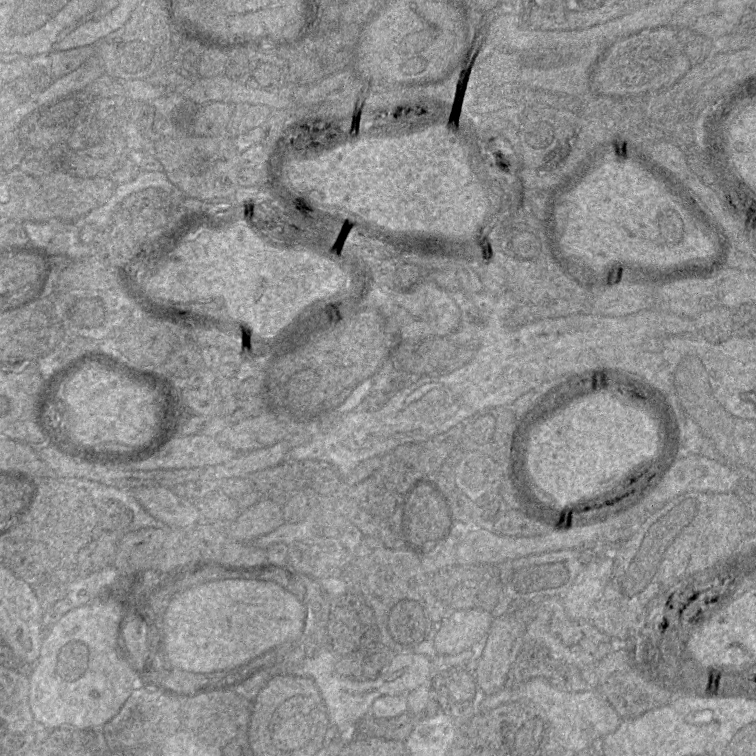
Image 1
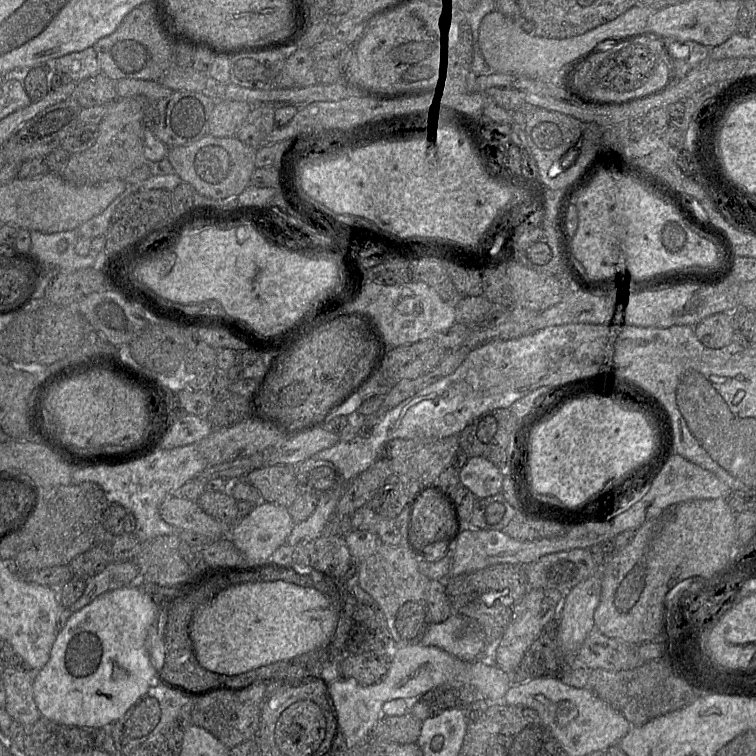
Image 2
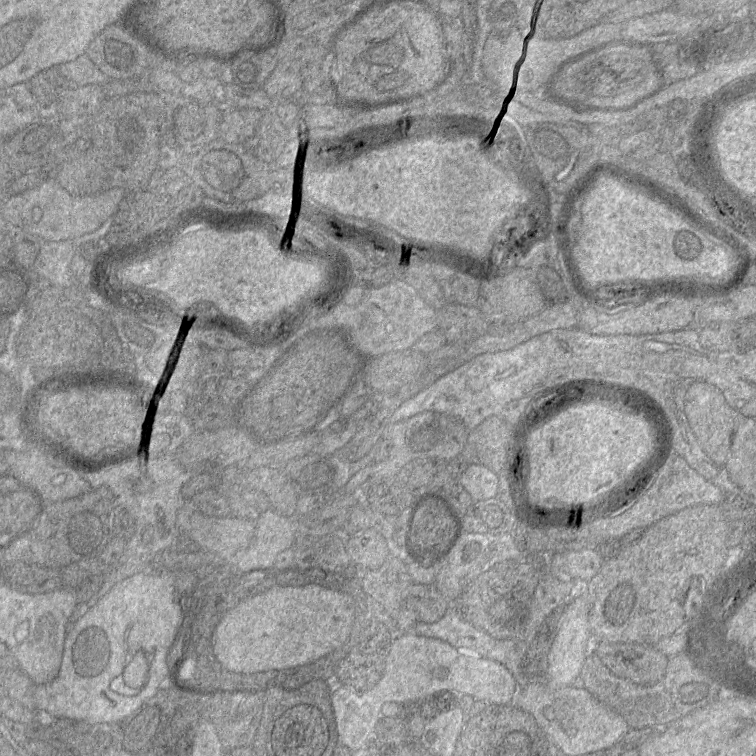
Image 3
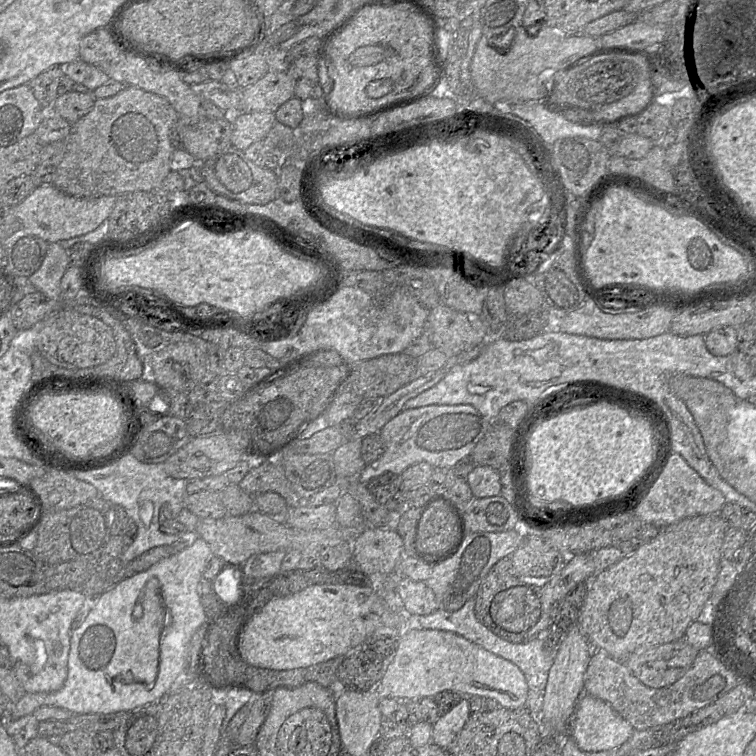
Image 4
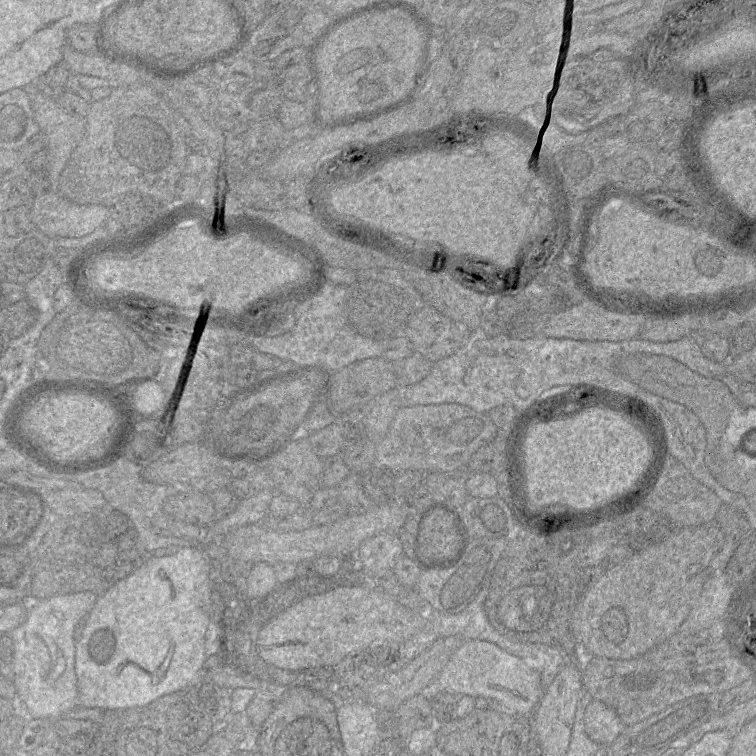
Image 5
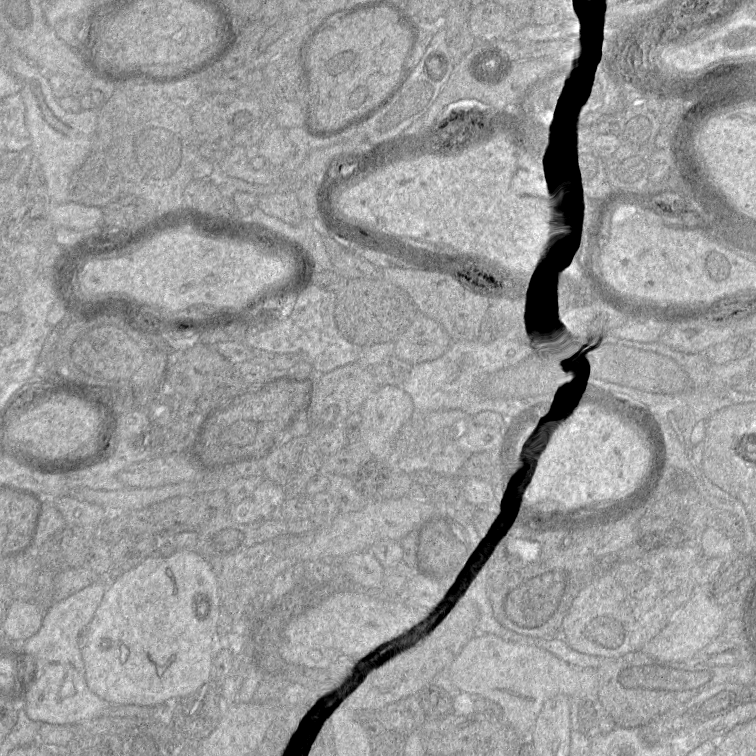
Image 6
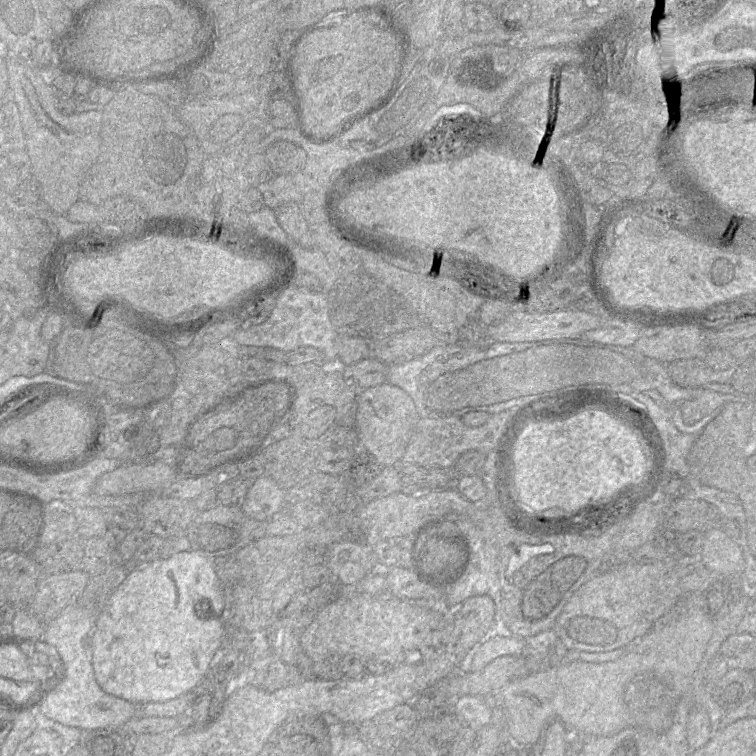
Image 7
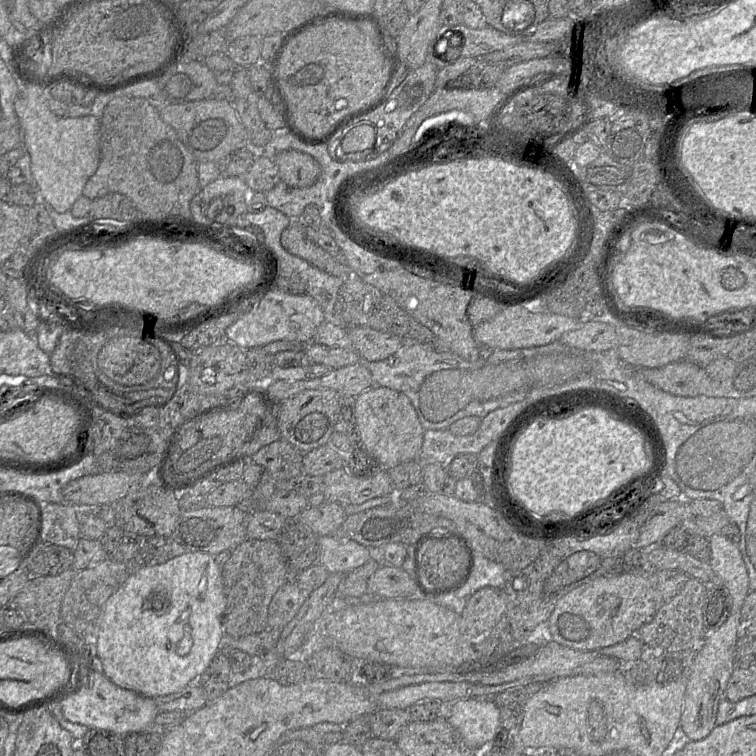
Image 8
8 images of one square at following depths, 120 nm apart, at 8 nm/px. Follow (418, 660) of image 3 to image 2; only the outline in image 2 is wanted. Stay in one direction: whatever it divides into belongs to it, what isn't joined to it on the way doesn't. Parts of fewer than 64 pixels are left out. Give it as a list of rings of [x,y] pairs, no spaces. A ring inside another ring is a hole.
[[[422,644],[394,647],[386,678],[379,684],[362,686],[353,680],[339,678],[328,683],[334,704],[334,717],[338,732],[342,733],[349,746],[369,744],[372,730],[382,717],[382,706],[393,699],[418,700],[425,692],[438,686],[470,685],[477,695],[489,702],[501,702],[513,685],[511,675],[490,661],[467,662],[436,646]]]

